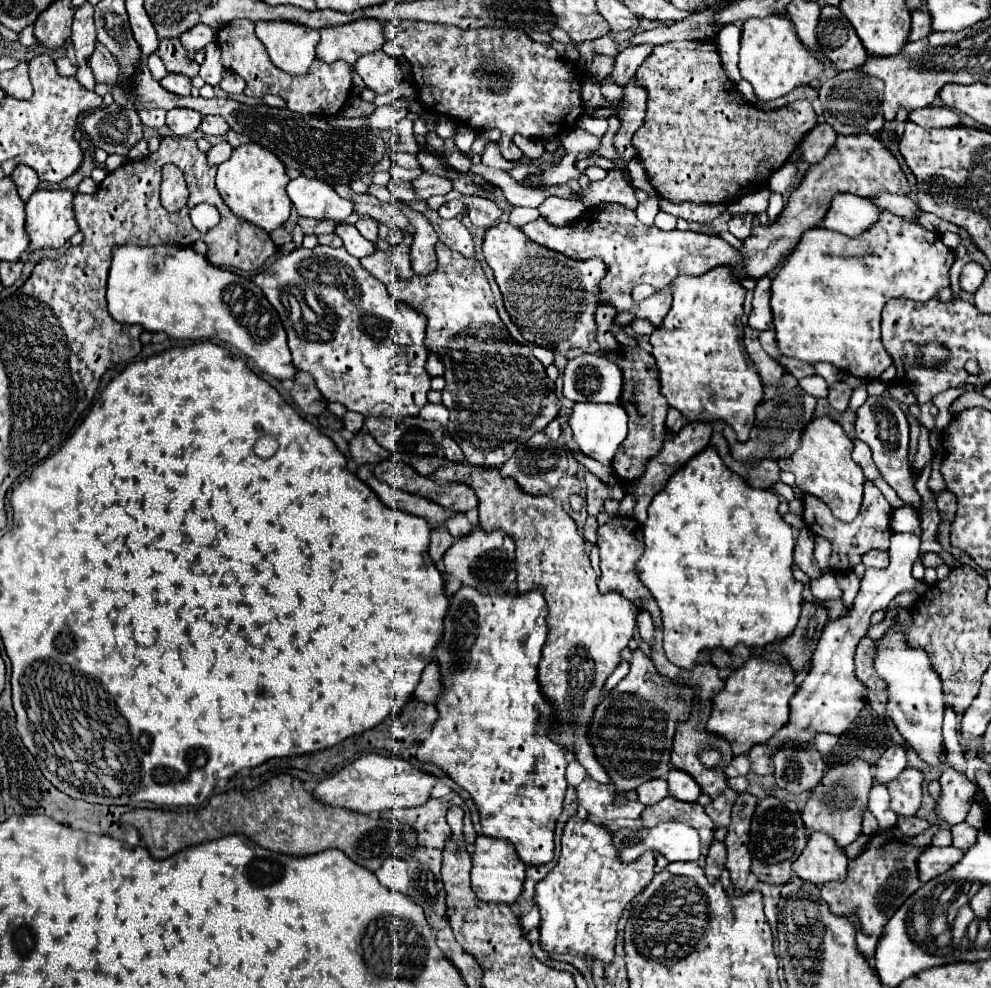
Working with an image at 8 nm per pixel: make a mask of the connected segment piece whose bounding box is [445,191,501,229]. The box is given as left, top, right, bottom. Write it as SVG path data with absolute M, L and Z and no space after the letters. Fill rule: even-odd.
M451 191L445 195L447 199L461 199L467 205L467 215L471 217L471 223L477 227L491 227L495 225L495 221L501 217L501 209L485 197L469 197L469 195L461 195L457 191Z

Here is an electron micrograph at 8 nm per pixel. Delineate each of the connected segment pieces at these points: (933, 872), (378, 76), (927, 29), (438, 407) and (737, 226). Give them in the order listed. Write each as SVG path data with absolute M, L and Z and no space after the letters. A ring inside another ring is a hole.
M927 847L919 855L919 881L925 883L947 869L951 869L963 857L961 849L955 847Z
M375 51L375 53L363 55L355 63L355 71L365 81L365 85L371 91L375 91L375 95L389 93L403 79L397 63L385 51Z
M915 9L913 11L913 21L911 21L911 35L909 41L919 41L927 35L931 35L931 17L927 17L927 11Z
M427 402L427 404L419 412L418 417L423 420L437 421L437 423L441 423L441 425L447 425L449 411L445 409L445 405L443 404Z
M749 213L743 215L743 217L739 217L739 215L731 217L731 221L729 221L729 233L733 233L735 237L739 237L741 241L745 241L749 237L749 233L751 233L751 227L753 227L751 221L753 221L753 217Z

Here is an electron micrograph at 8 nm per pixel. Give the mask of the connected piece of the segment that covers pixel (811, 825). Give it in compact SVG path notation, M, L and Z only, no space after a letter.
M853 759L847 765L833 765L825 771L819 785L811 791L811 797L801 813L805 829L809 833L813 831L825 831L829 837L835 839L835 843L843 849L849 843L853 843L861 833L861 815L867 809L869 789L871 789L871 767L861 761Z

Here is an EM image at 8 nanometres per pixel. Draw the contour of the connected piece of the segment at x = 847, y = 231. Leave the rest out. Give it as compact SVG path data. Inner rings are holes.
M839 193L835 195L831 209L823 219L823 227L847 237L859 237L863 231L871 229L875 219L879 219L879 213L881 209L869 199L851 193Z

